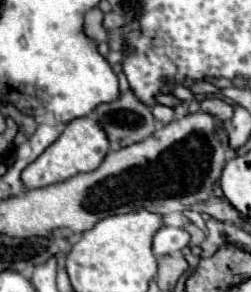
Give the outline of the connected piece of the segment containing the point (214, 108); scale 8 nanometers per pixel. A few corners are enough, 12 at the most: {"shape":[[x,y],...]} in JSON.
{"shape":[[205,99],[201,109],[227,123],[233,109],[219,99]]}

